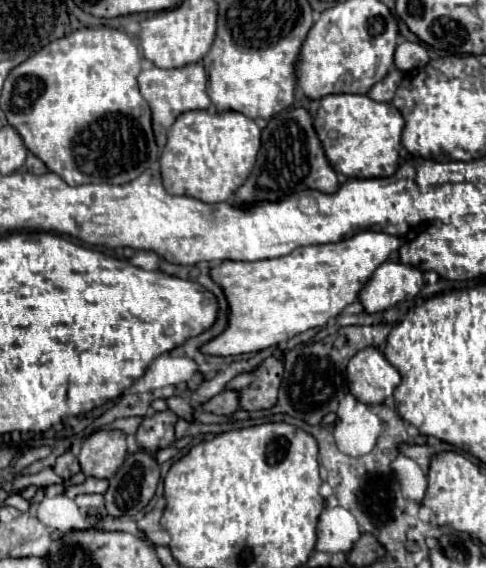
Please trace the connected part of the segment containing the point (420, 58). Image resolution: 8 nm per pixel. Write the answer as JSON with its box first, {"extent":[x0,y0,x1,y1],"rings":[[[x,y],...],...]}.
{"extent":[395,42,429,72],"rings":[[[401,42],[395,50],[395,68],[399,68],[401,72],[421,68],[427,62],[429,62],[429,54],[427,54],[427,48],[423,44]]]}

